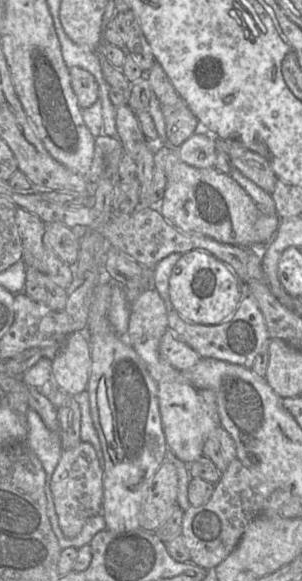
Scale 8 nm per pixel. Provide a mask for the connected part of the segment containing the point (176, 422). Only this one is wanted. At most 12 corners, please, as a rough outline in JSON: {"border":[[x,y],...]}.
{"border":[[187,381],[161,382],[168,450],[190,465],[218,438],[227,465],[235,442],[206,414]]}

